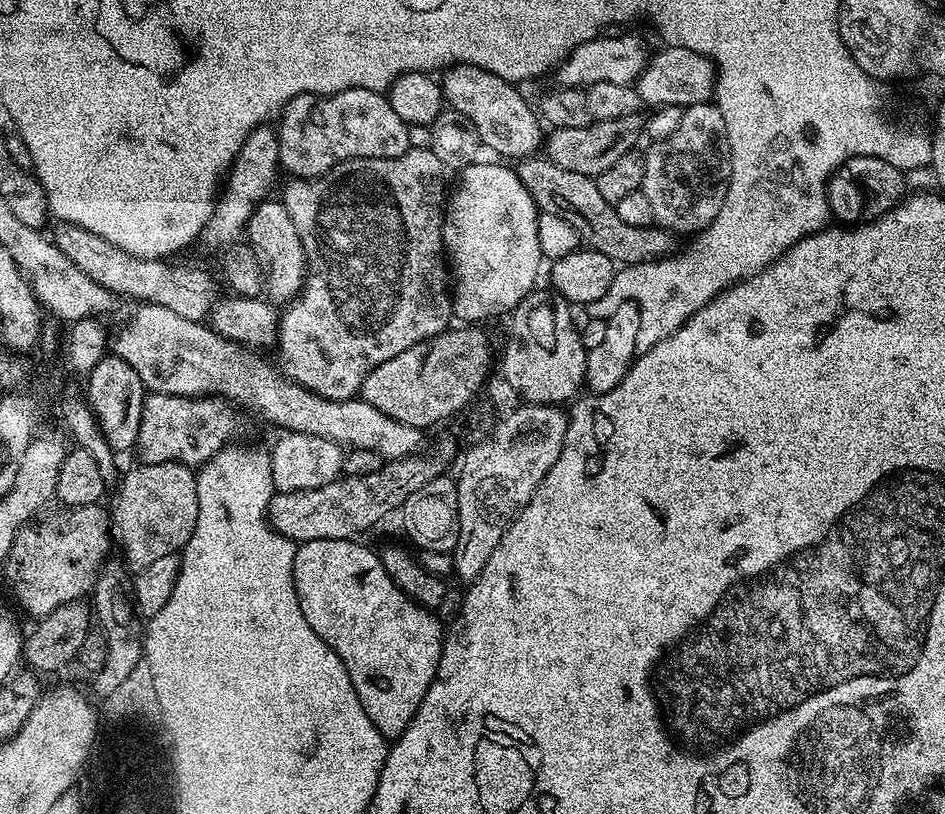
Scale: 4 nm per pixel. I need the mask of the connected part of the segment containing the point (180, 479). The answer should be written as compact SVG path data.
M140 462L137 465L125 474L116 492L112 524L116 527L116 540L124 551L123 559L139 570L150 566L150 562L158 562L158 558L179 553L187 544L198 522L198 490L196 472L187 464Z

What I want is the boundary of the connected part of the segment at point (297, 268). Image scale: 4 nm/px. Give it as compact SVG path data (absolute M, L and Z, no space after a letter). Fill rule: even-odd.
M267 198L254 209L246 227L246 240L260 256L266 273L266 292L272 296L291 298L304 287L304 273L308 270L308 259L298 238L294 218L279 199Z

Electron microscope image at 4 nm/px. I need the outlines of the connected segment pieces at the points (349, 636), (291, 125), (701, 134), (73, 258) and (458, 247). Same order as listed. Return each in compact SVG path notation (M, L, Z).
M355 539L350 540L306 540L297 547L294 554L294 562L292 563L292 581L296 587L298 594L298 602L302 614L306 618L306 622L310 622L310 626L314 630L314 634L318 634L318 638L322 638L334 650L334 654L338 654L338 658L346 666L346 674L350 674L350 682L354 686L354 690L358 694L358 702L362 702L362 710L366 710L366 714L370 718L370 722L374 722L374 726L386 738L395 738L401 736L406 730L406 726L410 726L410 722L416 716L418 706L422 702L422 698L426 698L426 690L430 690L430 686L436 677L438 670L438 662L444 653L444 638L446 635L445 625L440 625L440 620L436 617L437 613L430 608L424 608L421 604L416 604L408 597L404 591L390 578L390 574L386 572L386 566L381 562L379 555L374 551L371 552L364 544L356 544Z
M351 88L333 96L296 96L278 117L279 167L289 177L314 180L347 160L385 160L406 154L409 124L394 112L384 92Z
M712 102L685 107L678 130L665 140L649 143L648 146L644 152L646 174L642 174L640 191L646 194L646 199L654 209L655 223L673 234L703 232L714 222L714 218L718 218L718 210L722 210L726 202L726 190L732 180L732 151L722 110Z
M61 223L54 235L54 243L78 270L82 270L94 282L102 285L106 291L117 297L129 296L135 302L147 302L166 306L166 310L174 310L174 314L182 314L182 318L203 321L213 304L218 299L216 284L208 272L200 268L179 268L176 264L168 264L167 259L147 260L134 254L126 254L118 246L98 238L96 234L80 228L77 224Z
M477 162L463 169L459 173L460 181L456 184L456 193L451 193L450 210L444 213L444 247L447 255L450 257L450 276L454 283L451 285L452 293L452 310L455 319L460 322L484 322L480 320L488 320L491 316L500 316L511 313L512 309L537 287L536 279L540 276L540 263L542 257L540 255L540 247L538 246L538 222L536 217L538 209L536 201L532 199L532 193L526 190L526 186L522 186L522 182L518 178L515 167L509 166L507 163L496 162L500 164L484 164L485 162Z

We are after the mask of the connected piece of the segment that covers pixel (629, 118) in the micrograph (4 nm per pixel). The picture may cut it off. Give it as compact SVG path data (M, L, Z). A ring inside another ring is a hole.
M641 113L626 115L623 118L595 120L585 127L555 127L547 135L544 152L547 159L552 160L562 169L571 170L576 174L586 174L598 177L619 158L633 151L640 136L643 137L646 128L645 117Z

